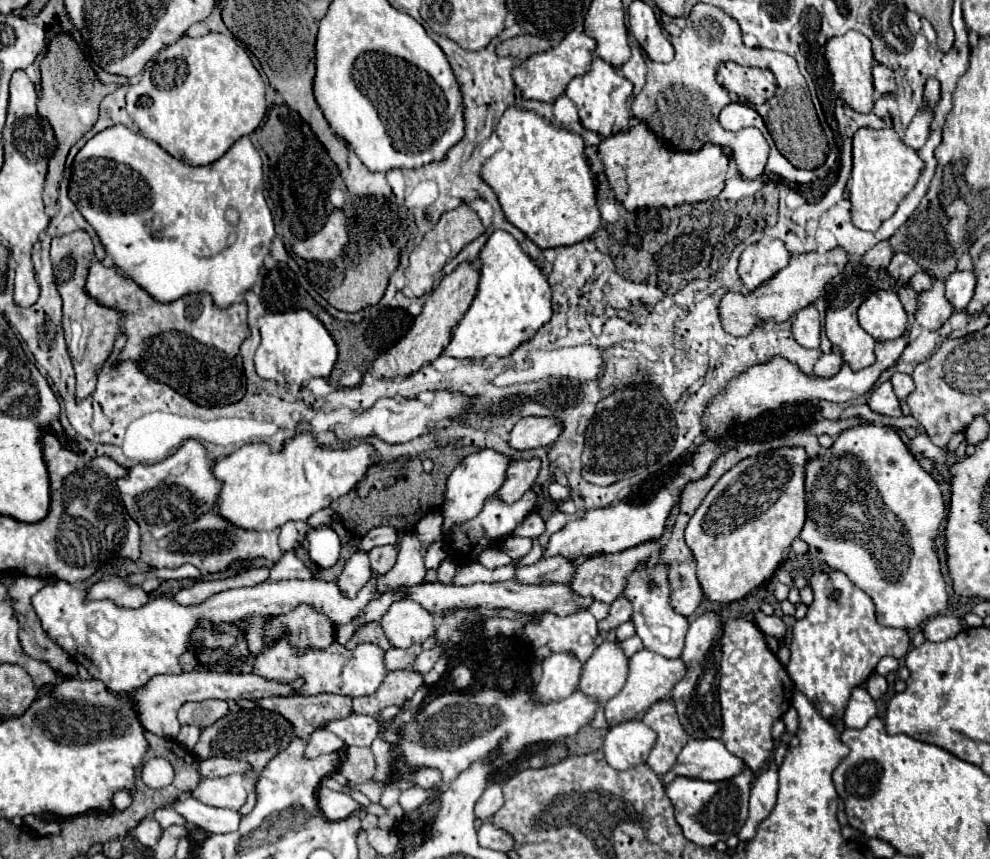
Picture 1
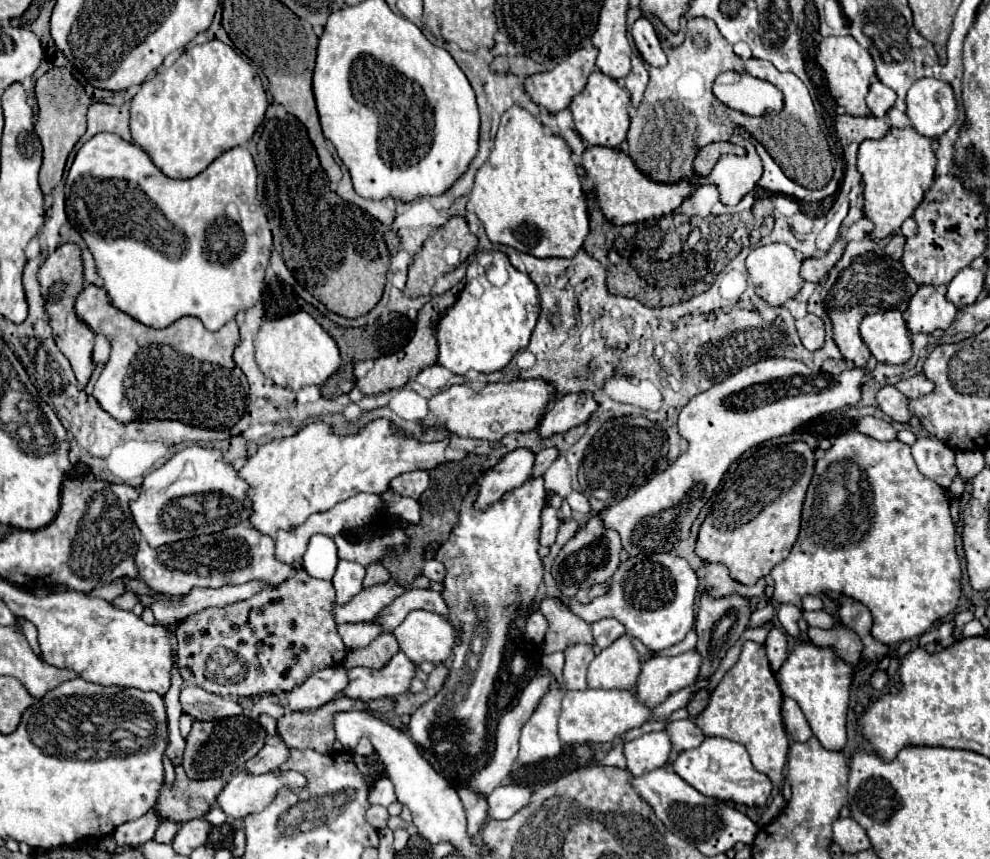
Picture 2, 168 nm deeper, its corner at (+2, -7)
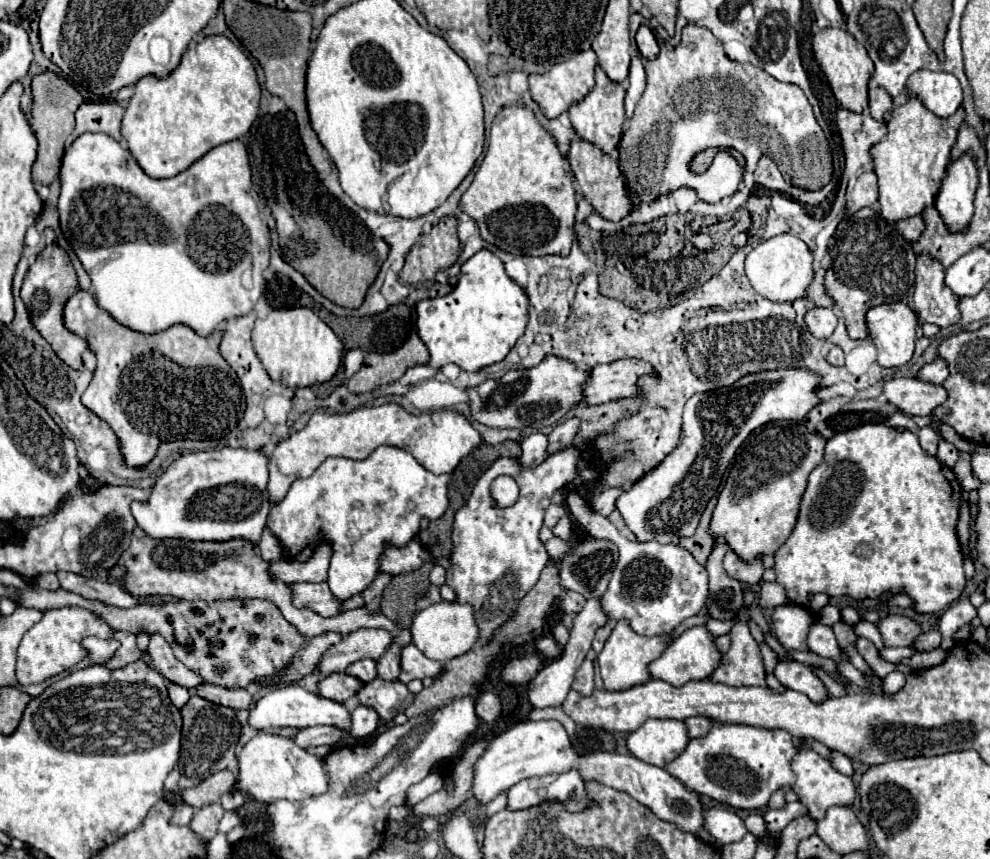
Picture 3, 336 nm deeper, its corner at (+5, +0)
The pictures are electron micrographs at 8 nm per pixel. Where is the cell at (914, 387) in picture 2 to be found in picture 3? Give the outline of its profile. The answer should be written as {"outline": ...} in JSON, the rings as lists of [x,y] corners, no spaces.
{"outline":[[[936,358],[930,364],[924,364],[916,374],[916,378],[930,382],[930,384],[942,384],[946,380],[946,376],[948,376],[948,366],[942,358]]]}

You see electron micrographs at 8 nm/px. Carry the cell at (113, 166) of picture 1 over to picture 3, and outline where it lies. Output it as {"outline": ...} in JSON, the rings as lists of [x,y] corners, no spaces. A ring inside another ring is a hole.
{"outline":[[[86,132],[86,134],[78,136],[62,158],[62,170],[60,170],[62,192],[60,192],[60,200],[58,200],[58,212],[60,212],[60,226],[62,226],[66,240],[72,244],[76,256],[80,258],[80,262],[84,264],[84,268],[88,270],[88,274],[92,278],[92,288],[94,288],[100,308],[110,312],[120,324],[124,324],[136,332],[144,332],[144,334],[162,332],[174,324],[186,324],[186,326],[192,326],[192,330],[196,330],[200,336],[210,336],[224,320],[248,314],[264,290],[262,272],[266,270],[268,258],[270,258],[270,252],[268,252],[270,250],[270,229],[262,220],[261,214],[271,213],[267,206],[259,205],[261,202],[259,198],[252,197],[251,177],[248,152],[240,140],[232,140],[232,142],[212,148],[198,162],[194,162],[188,170],[180,172],[174,178],[156,180],[156,178],[150,178],[140,168],[140,164],[134,160],[134,156],[128,152],[128,148],[124,148],[118,140],[112,140],[110,136],[104,136],[100,132]],[[192,224],[194,224],[194,258],[188,254],[188,234],[190,234]],[[112,254],[116,254],[116,258],[112,258]],[[98,264],[102,264],[102,268],[98,272],[92,272],[92,268]]]}

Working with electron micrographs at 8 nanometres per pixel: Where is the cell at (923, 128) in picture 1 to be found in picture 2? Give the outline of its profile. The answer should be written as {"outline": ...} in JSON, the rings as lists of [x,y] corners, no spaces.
{"outline":[[[917,79],[907,93],[911,125],[925,137],[941,137],[957,119],[953,87],[941,79]]]}

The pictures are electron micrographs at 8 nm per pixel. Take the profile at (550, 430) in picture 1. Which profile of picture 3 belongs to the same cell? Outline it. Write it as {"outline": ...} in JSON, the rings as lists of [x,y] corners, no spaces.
{"outline":[[[618,360],[612,364],[598,364],[590,368],[582,396],[584,404],[604,404],[636,396],[636,378],[640,374],[652,374],[652,366],[642,360]]]}

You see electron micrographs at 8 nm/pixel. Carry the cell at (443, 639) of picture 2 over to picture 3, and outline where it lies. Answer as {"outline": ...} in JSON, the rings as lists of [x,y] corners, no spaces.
{"outline":[[[440,602],[420,610],[412,618],[410,632],[412,632],[412,644],[420,652],[424,652],[424,656],[428,656],[430,660],[440,660],[440,662],[446,662],[450,658],[464,654],[478,640],[478,628],[474,622],[472,606],[458,604],[458,602]]]}

